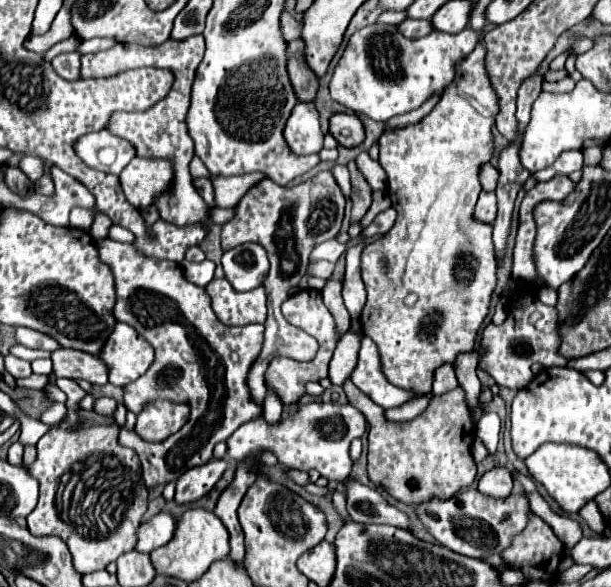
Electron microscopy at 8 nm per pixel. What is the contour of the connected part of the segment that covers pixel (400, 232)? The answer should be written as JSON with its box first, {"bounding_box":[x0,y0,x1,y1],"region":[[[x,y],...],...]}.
{"bounding_box":[360,43,498,395],"region":[[[478,43],[476,49],[466,55],[464,59],[460,59],[460,63],[456,63],[456,77],[452,79],[452,83],[444,89],[442,99],[438,101],[438,105],[418,123],[414,125],[406,125],[400,129],[390,129],[384,131],[378,139],[378,147],[380,147],[380,159],[378,163],[382,165],[382,169],[388,175],[388,195],[392,199],[392,207],[396,209],[398,217],[394,227],[382,235],[382,239],[370,243],[364,247],[362,251],[362,281],[366,285],[366,293],[368,293],[368,301],[362,309],[360,315],[360,323],[364,327],[364,333],[370,335],[370,339],[378,345],[380,349],[380,357],[382,357],[382,371],[386,375],[386,379],[400,387],[400,389],[412,389],[417,395],[424,395],[432,391],[432,381],[434,381],[434,371],[438,367],[442,367],[444,363],[454,363],[456,357],[460,353],[470,353],[474,351],[474,343],[478,337],[478,329],[482,327],[486,315],[488,315],[488,307],[490,307],[490,297],[494,293],[496,287],[496,259],[494,259],[494,247],[492,247],[492,225],[488,223],[480,223],[474,219],[474,207],[478,201],[478,195],[482,191],[480,179],[478,179],[478,171],[484,163],[490,163],[492,155],[494,155],[494,145],[492,145],[492,123],[498,115],[498,95],[490,83],[488,71],[486,71],[486,47],[484,43]]]}

